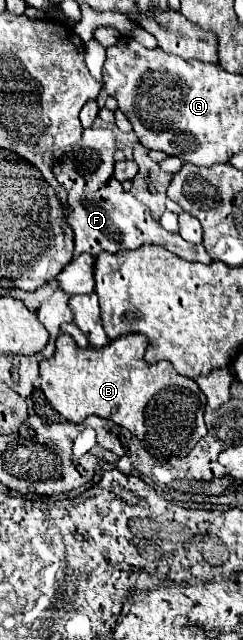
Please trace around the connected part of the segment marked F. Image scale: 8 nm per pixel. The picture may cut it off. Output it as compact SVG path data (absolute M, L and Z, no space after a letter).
M88 128L82 132L82 140L72 146L70 152L54 160L54 176L62 188L66 188L66 204L70 208L68 222L76 234L76 248L72 260L82 252L98 256L100 252L116 254L120 250L136 250L144 244L158 244L176 254L182 260L212 264L212 258L202 244L190 244L180 234L166 232L152 220L150 210L138 202L130 192L122 190L122 184L112 176L114 166L114 132L104 128Z

